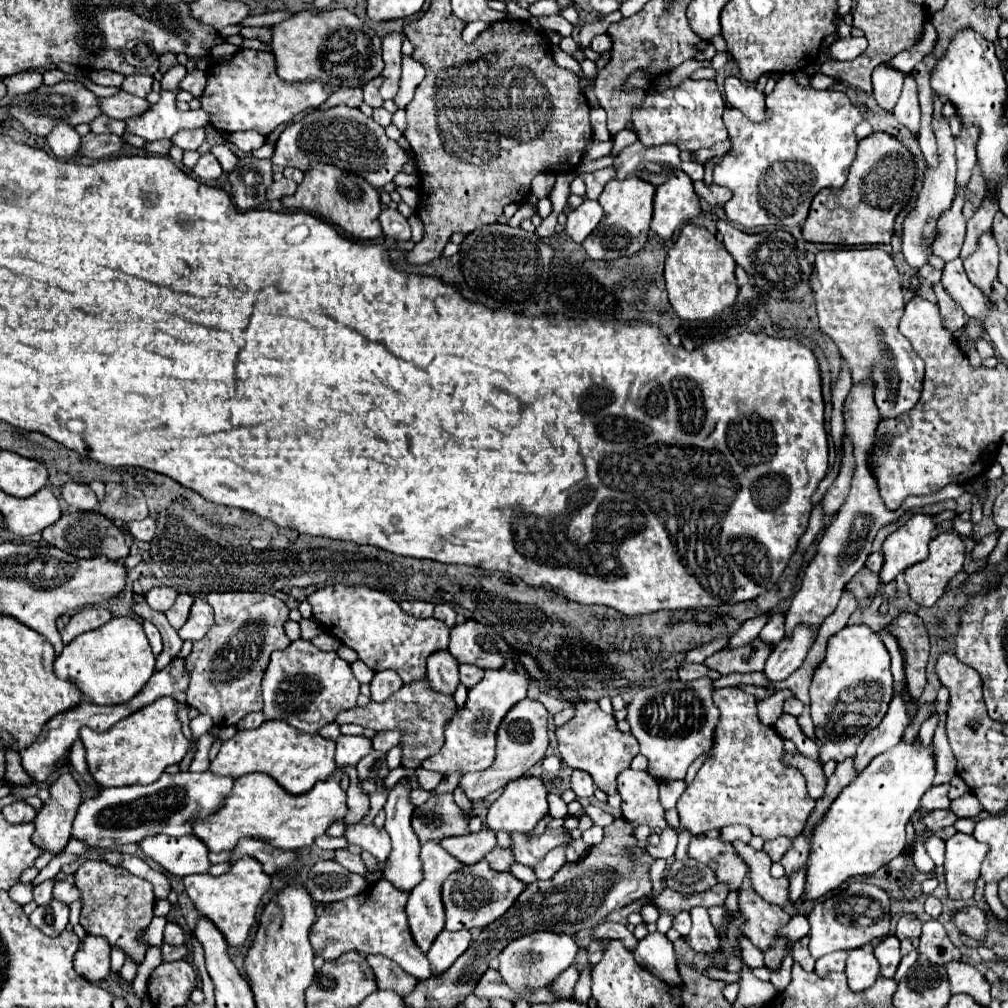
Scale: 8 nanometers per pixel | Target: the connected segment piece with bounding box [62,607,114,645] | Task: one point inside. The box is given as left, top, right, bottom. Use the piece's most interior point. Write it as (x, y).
(92, 617)

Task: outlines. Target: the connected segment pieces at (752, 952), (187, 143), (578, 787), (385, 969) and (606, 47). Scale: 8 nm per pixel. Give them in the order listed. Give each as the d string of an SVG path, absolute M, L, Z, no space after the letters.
M742 939L740 947L742 947L742 959L748 967L764 967L764 953L758 947L752 947L748 939Z
M200 129L200 131L182 131L180 135L172 137L172 143L178 145L180 149L184 149L184 151L196 151L204 143L204 139L206 139L204 129Z
M576 769L572 773L572 791L578 795L578 797L590 797L594 795L596 791L596 785L592 781L592 777L580 769Z
M368 955L368 963L372 965L372 969L376 973L378 989L394 991L400 997L406 997L406 995L410 995L414 991L418 981L412 975L408 975L402 967L392 963L388 957L384 957L384 955Z
M607 34L598 35L592 39L592 45L590 49L597 52L598 54L603 54L612 49L612 42Z

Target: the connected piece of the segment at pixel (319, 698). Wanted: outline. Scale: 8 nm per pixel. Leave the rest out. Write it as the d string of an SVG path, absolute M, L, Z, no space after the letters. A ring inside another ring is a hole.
M298 639L282 651L274 651L262 679L264 717L268 721L286 721L304 733L318 733L324 725L334 723L336 715L356 707L360 683L352 675L350 663L334 651L322 651L310 641Z

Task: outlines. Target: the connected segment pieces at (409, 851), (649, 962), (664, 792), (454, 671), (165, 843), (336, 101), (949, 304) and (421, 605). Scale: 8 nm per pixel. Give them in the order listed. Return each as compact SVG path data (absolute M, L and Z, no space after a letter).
M402 777L394 787L388 789L388 801L384 805L384 811L386 811L386 833L390 835L392 839L392 853L386 861L386 869L384 869L384 875L388 881L392 881L398 889L404 889L404 891L410 891L414 889L418 883L420 883L420 877L422 877L422 863L420 863L420 841L416 837L416 833L412 831L412 825L410 825L410 819L412 819L412 811L414 811L414 805L410 801L410 781L406 777Z
M656 931L656 933L646 935L638 943L634 951L634 959L638 961L638 965L642 965L654 977L666 981L668 985L680 983L676 959L674 959L674 947L672 947L672 941L664 933Z
M666 781L666 783L660 783L660 799L662 799L662 805L666 809L672 809L678 801L678 797L684 793L686 789L686 783L684 781Z
M448 651L430 655L428 657L428 681L434 691L442 695L454 695L456 687L460 685L458 661Z
M158 835L152 839L144 839L140 847L148 857L152 857L166 871L178 877L190 873L208 873L212 867L208 859L210 851L204 843L200 843L196 835L186 835L176 839L168 835Z
M338 89L330 95L324 107L336 107L336 105L360 107L360 103L362 103L362 89Z
M938 283L934 285L934 293L936 293L936 299L938 299L938 307L940 307L940 317L942 317L942 323L948 331L958 331L960 327L964 327L966 323L966 315L964 311L960 311L960 307L956 307L956 303L952 301L952 297L944 291L944 287Z
M402 601L400 607L404 611L410 611L414 617L432 617L434 613L434 605L430 605L430 601Z

